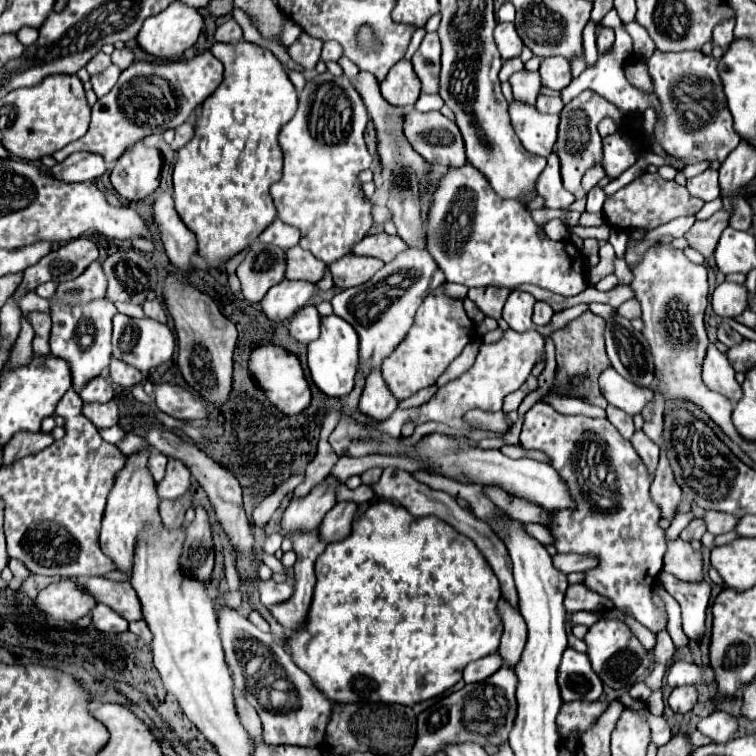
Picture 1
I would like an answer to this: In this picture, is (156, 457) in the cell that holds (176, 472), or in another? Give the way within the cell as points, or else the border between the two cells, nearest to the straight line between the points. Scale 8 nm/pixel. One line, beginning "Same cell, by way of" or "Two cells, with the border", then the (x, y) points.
Two cells, with the border (156, 483), (161, 482), (161, 480), (163, 480), (164, 478), (164, 475), (166, 474), (168, 458)

